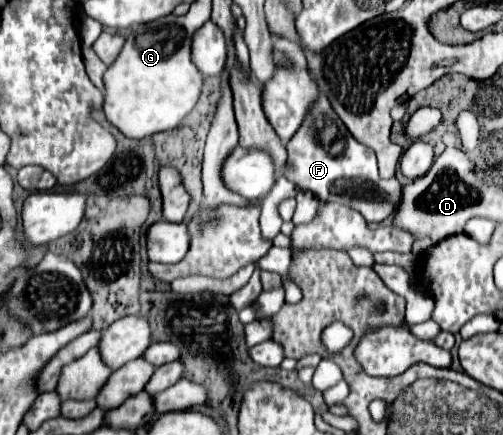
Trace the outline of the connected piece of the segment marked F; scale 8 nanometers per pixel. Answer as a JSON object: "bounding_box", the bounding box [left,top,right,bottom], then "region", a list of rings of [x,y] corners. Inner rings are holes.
{"bounding_box":[286,93,402,223],"region":[[[322,93],[320,101],[316,101],[316,109],[312,109],[308,121],[304,121],[304,127],[300,127],[296,137],[288,143],[288,161],[292,163],[292,169],[286,177],[298,189],[314,193],[320,201],[338,201],[356,209],[368,223],[394,219],[396,209],[400,207],[402,183],[396,177],[380,179],[372,149],[358,143],[352,133],[348,133],[346,125],[332,113],[332,107]]]}

